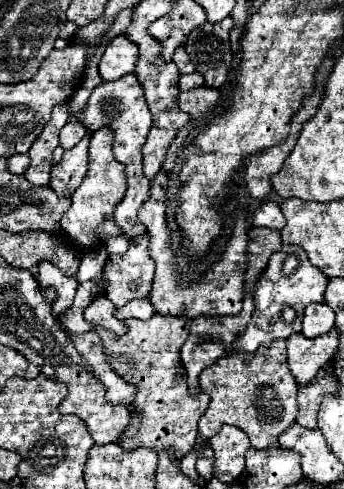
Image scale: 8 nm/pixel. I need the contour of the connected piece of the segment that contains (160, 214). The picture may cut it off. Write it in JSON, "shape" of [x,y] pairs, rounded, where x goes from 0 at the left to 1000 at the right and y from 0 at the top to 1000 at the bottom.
{"shape":[[[471,346],[442,370],[436,370],[436,403],[419,411],[419,419],[401,431],[401,448],[424,460],[424,472],[436,481],[436,521],[453,534],[453,566],[436,599],[436,616],[448,624],[448,636],[465,644],[523,644],[535,640],[564,652],[581,644],[686,644],[703,632],[703,603],[709,603],[709,546],[715,546],[715,489],[721,468],[709,452],[709,431],[692,436],[674,489],[657,497],[657,509],[645,526],[599,554],[593,571],[581,579],[529,583],[512,575],[517,558],[506,550],[506,521],[494,509],[494,476],[483,464],[483,350]]]}

